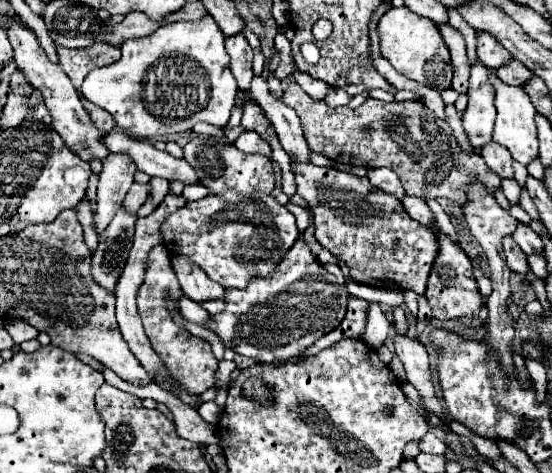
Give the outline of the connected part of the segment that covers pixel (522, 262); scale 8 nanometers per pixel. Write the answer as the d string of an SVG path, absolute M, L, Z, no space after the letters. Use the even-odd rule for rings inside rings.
M505 237L503 241L503 253L505 253L505 259L507 259L507 265L511 267L511 271L515 273L521 273L521 275L527 275L527 255L521 253L521 249L517 247L517 243L513 241L513 237Z

